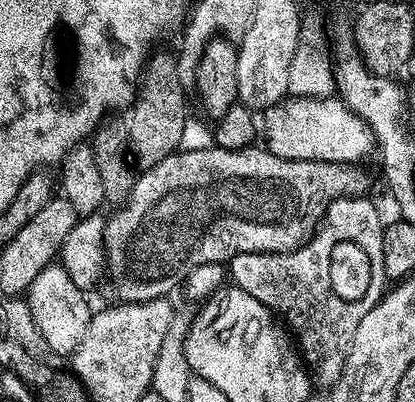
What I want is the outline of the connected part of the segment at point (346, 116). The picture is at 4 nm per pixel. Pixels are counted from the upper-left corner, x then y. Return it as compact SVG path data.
M286 97L274 107L264 108L263 115L263 139L265 135L267 150L275 153L275 157L357 165L360 164L360 159L375 147L373 130L368 123L337 97Z

